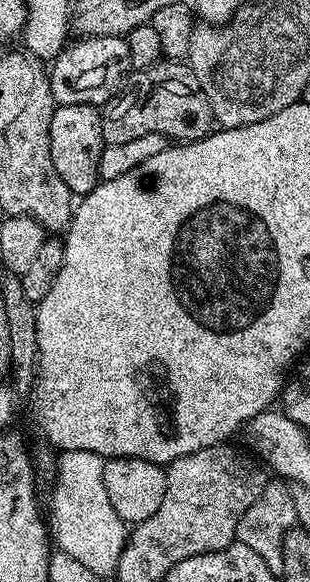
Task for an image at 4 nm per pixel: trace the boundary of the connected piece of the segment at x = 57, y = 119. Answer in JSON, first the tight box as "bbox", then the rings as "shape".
{"bbox":[51,105,106,196],"shape":[[[57,105],[53,108],[51,117],[51,161],[59,177],[63,177],[63,185],[72,191],[74,196],[86,195],[91,189],[95,189],[102,182],[99,173],[99,157],[103,157],[103,149],[106,146],[103,137],[103,125],[101,124],[101,112],[91,105]]]}

